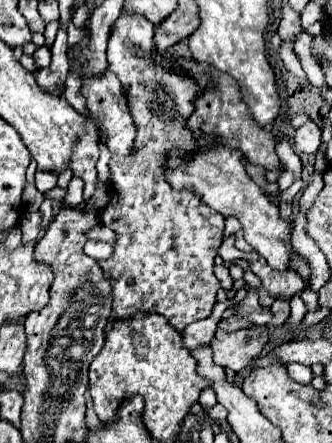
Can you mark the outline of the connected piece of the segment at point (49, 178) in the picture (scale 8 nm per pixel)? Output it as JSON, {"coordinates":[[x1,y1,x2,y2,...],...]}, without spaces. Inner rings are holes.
{"coordinates":[[36,171,34,180,37,189,40,189,42,193,57,186,58,174,50,173,47,171]]}

